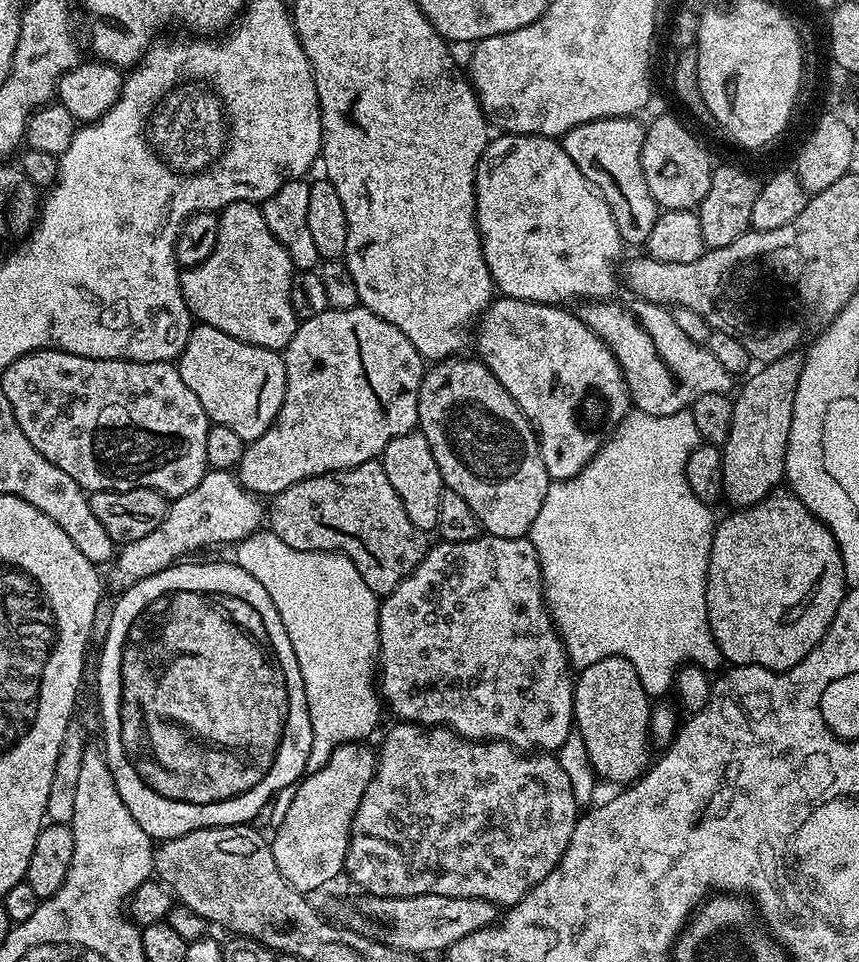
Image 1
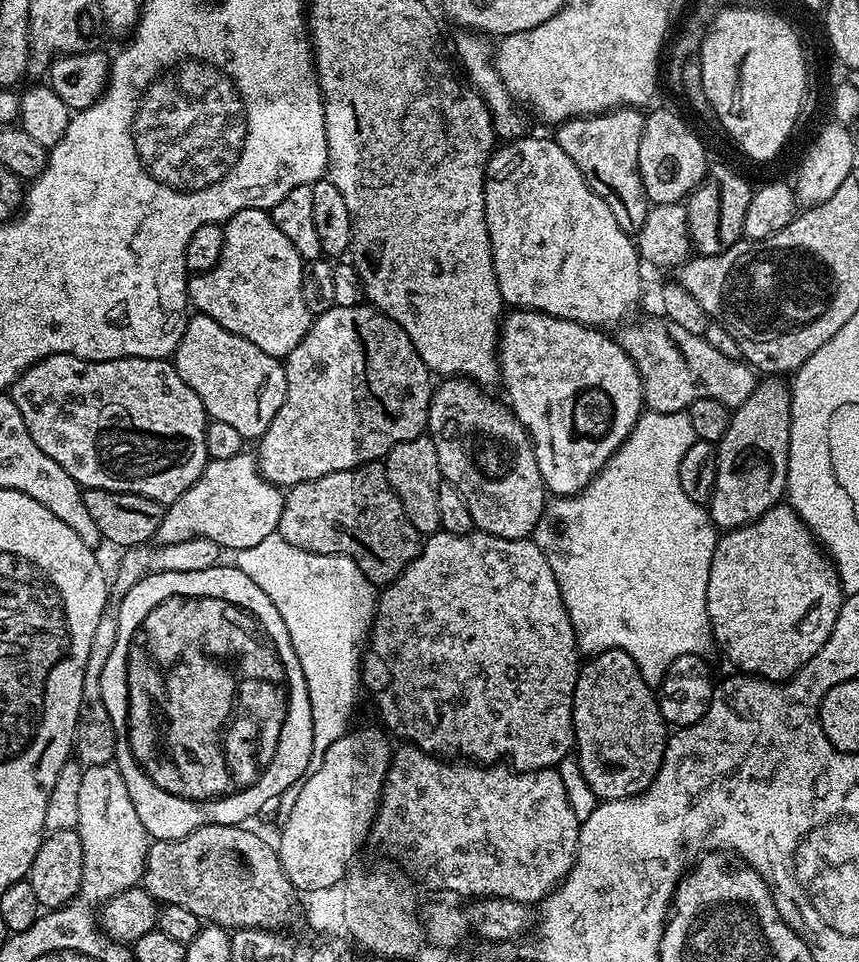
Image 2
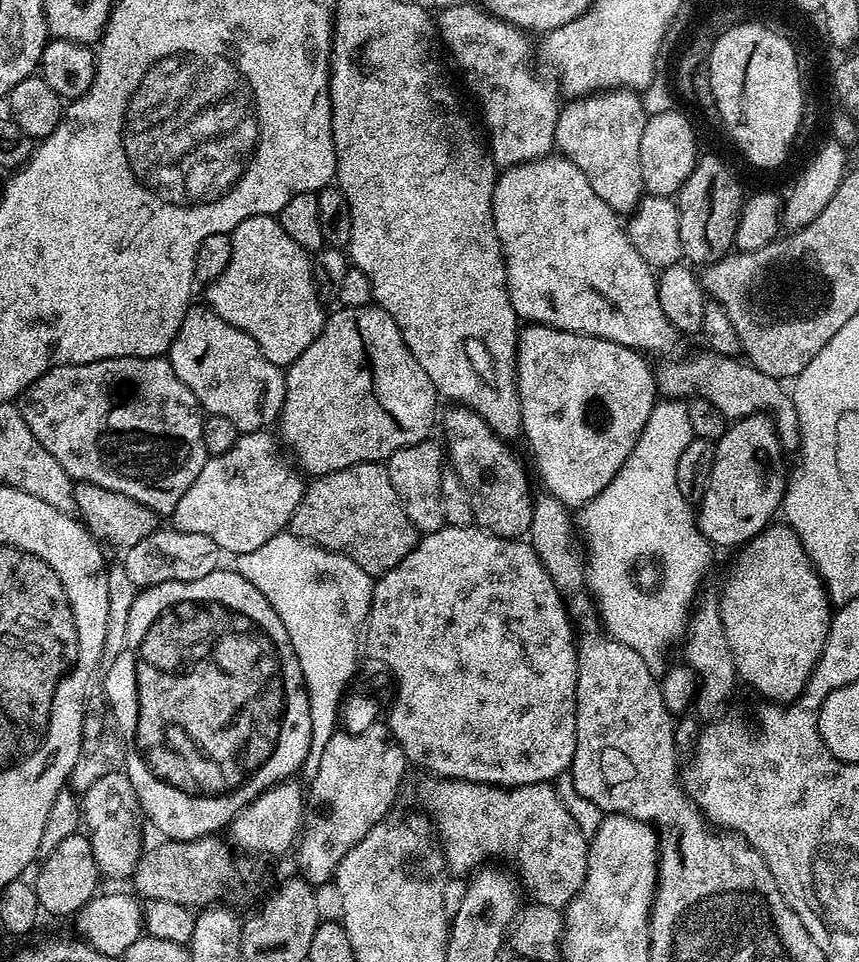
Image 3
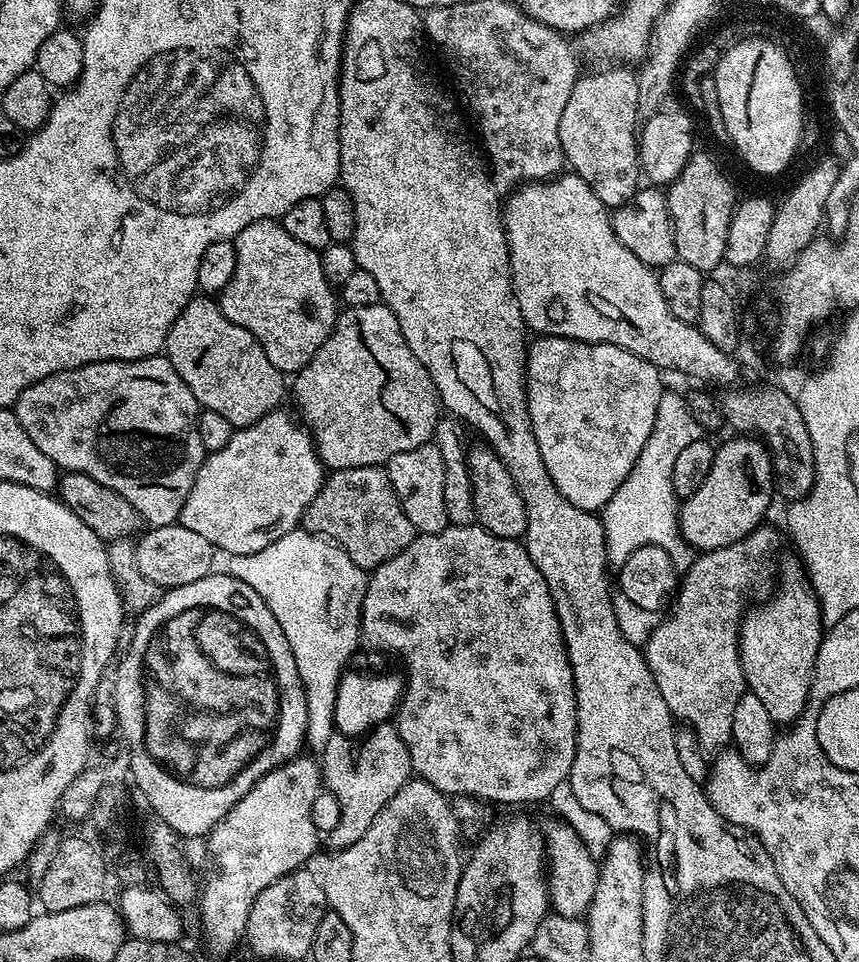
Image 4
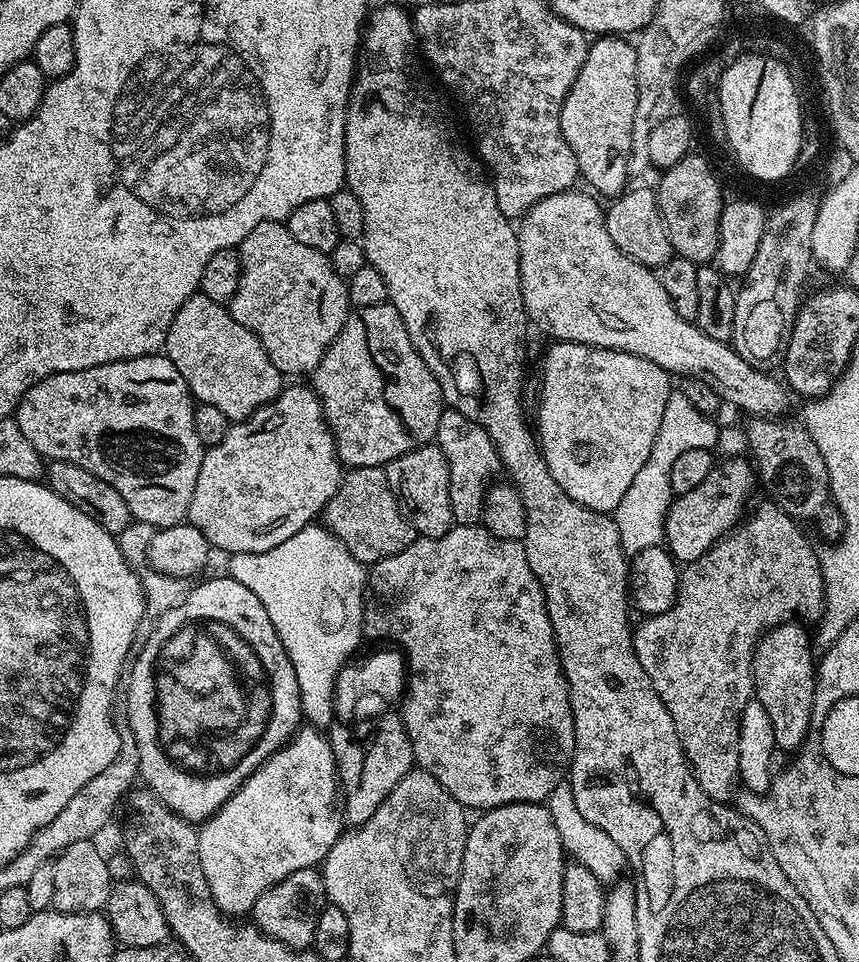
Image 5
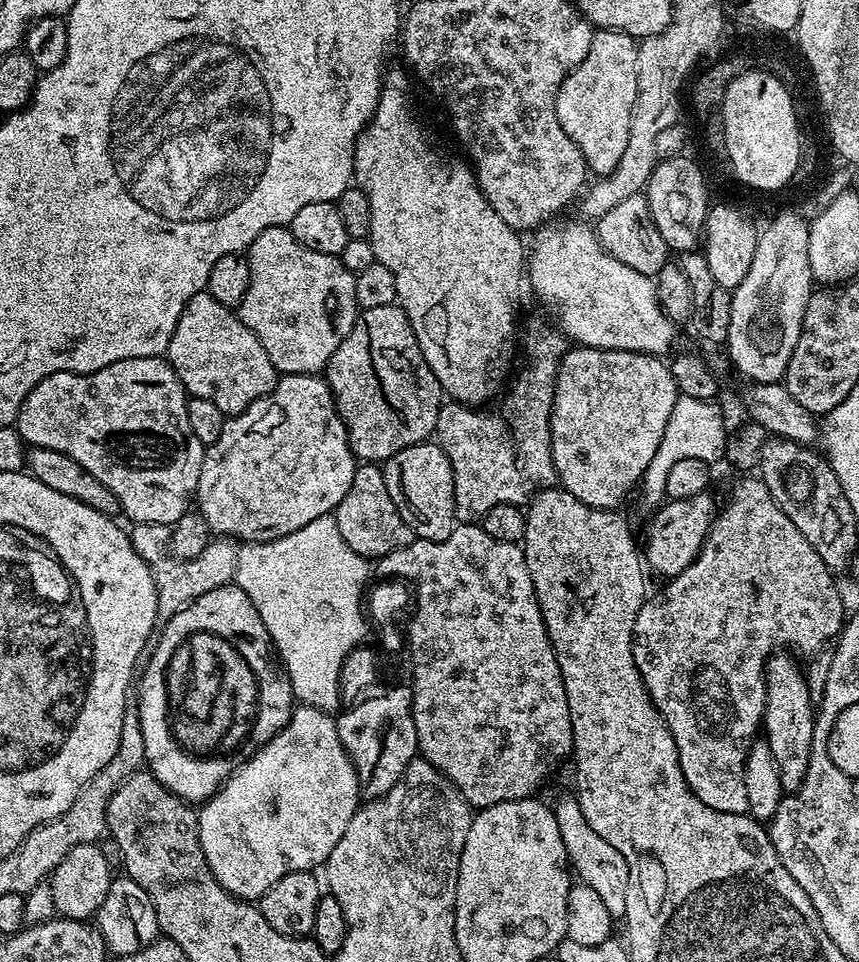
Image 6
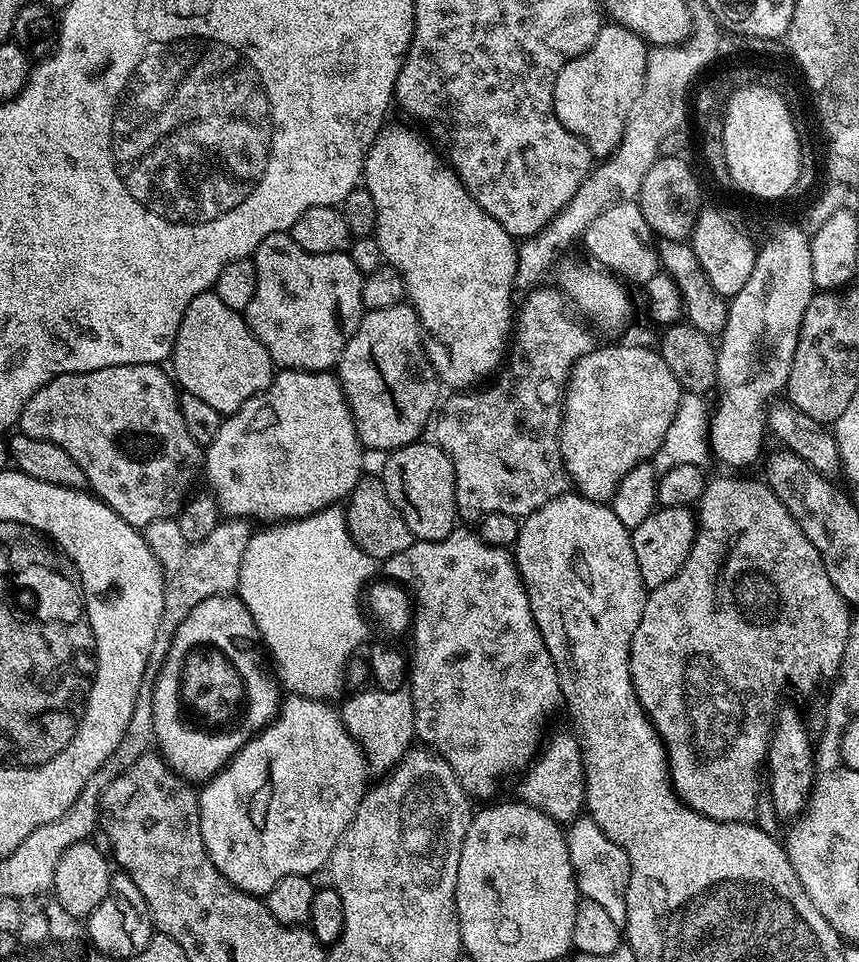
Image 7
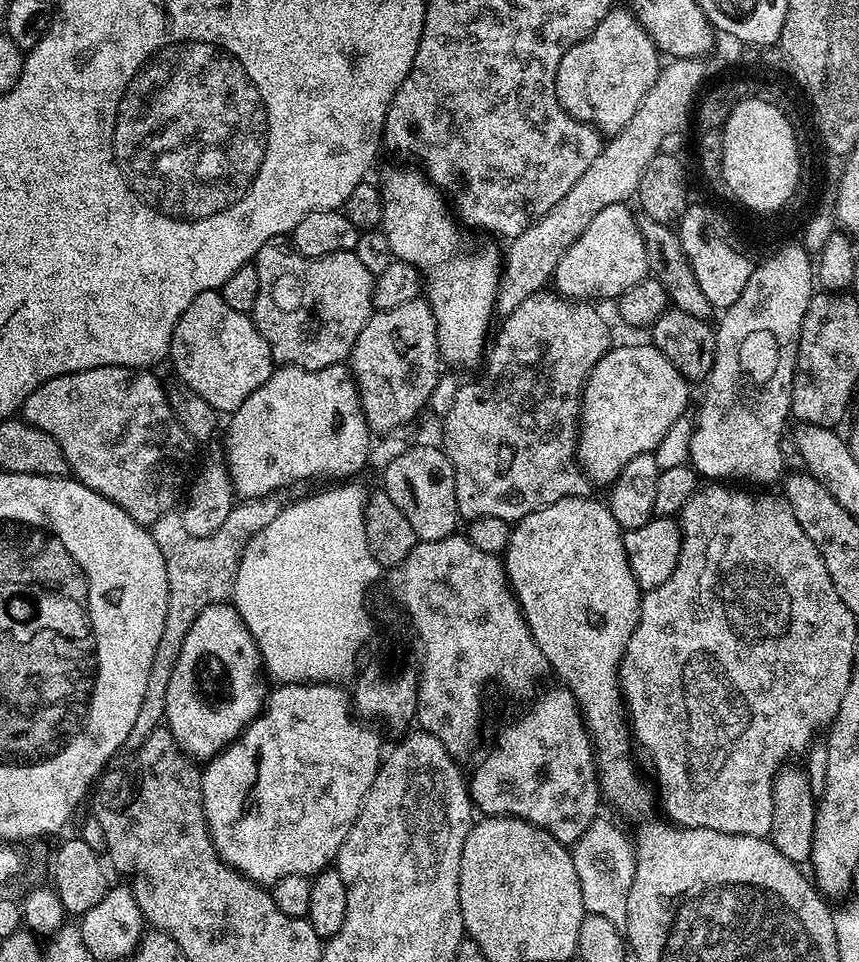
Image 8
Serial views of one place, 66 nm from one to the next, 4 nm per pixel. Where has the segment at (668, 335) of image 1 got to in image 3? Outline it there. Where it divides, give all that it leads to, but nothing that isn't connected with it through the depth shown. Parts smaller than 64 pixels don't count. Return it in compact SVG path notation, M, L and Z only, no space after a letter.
M703 350L697 356L685 360L672 360L655 369L656 386L664 398L703 398L714 402L722 410L724 419L731 422L747 416L767 414L776 424L776 433L785 453L792 454L800 447L798 410L794 406L789 389L781 381L762 374L754 365L734 356L720 356L717 352Z

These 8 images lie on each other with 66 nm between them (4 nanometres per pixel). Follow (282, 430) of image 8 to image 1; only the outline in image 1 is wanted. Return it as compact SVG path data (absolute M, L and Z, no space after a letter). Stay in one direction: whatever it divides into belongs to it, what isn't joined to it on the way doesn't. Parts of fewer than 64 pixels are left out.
M209 470L205 472L202 482L198 482L198 486L194 486L194 490L175 497L169 503L166 518L162 518L162 522L158 522L155 530L150 530L150 534L146 534L146 538L138 538L138 542L123 545L115 553L110 564L112 573L109 576L107 573L106 576L107 583L109 580L116 587L116 590L123 590L142 582L142 578L150 578L150 574L158 574L162 570L172 567L173 564L183 561L186 557L189 557L186 555L198 548L208 548L211 544L230 543L230 546L235 545L237 542L246 539L247 536L251 536L261 527L266 512L262 504L260 508L259 503L261 504L261 501L253 493L247 492L231 471Z

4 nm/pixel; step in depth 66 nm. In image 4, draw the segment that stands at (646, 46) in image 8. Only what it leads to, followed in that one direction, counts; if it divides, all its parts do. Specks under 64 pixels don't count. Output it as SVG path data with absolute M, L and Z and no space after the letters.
M604 66L601 72L581 75L574 90L570 90L570 99L566 101L566 110L562 110L562 122L558 122L558 142L562 142L567 167L598 194L598 198L610 210L621 208L641 187L640 150L638 147L638 117L640 116L640 81L637 73L628 66Z

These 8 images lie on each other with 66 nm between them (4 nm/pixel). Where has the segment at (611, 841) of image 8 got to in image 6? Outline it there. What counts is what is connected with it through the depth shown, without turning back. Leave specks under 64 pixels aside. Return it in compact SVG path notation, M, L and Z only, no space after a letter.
M568 794L554 804L554 811L558 822L562 843L568 855L571 871L578 877L579 883L590 886L601 898L606 910L614 918L623 917L626 910L626 890L628 889L628 863L626 858L606 838L600 837L590 822L586 822L586 814L582 814L582 806L578 806L575 795Z

